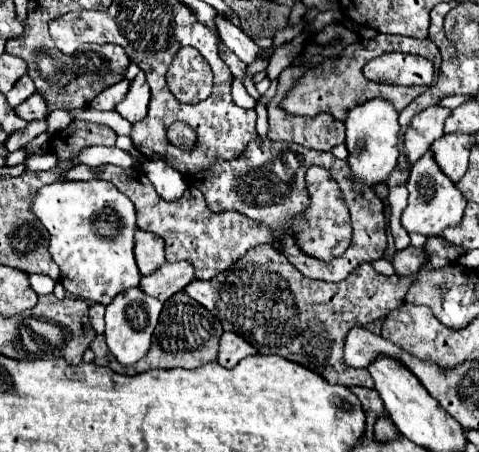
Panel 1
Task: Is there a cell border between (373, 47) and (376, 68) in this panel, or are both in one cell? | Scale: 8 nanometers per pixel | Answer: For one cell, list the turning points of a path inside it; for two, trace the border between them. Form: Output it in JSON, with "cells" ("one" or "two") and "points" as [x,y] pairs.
{"cells":"two","points":[[365,66],[370,58],[378,57],[384,54],[384,52],[400,51],[417,54],[422,58],[429,59],[430,62],[433,62],[436,70]]}

